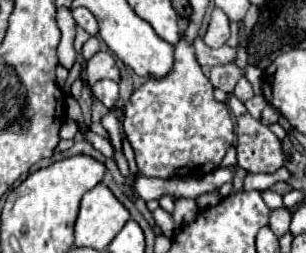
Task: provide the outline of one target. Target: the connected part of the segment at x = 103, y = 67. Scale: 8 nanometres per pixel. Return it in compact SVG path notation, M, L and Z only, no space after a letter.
M97 52L87 60L87 76L89 76L89 84L109 78L109 80L119 80L119 70L115 66L115 60L109 52Z

